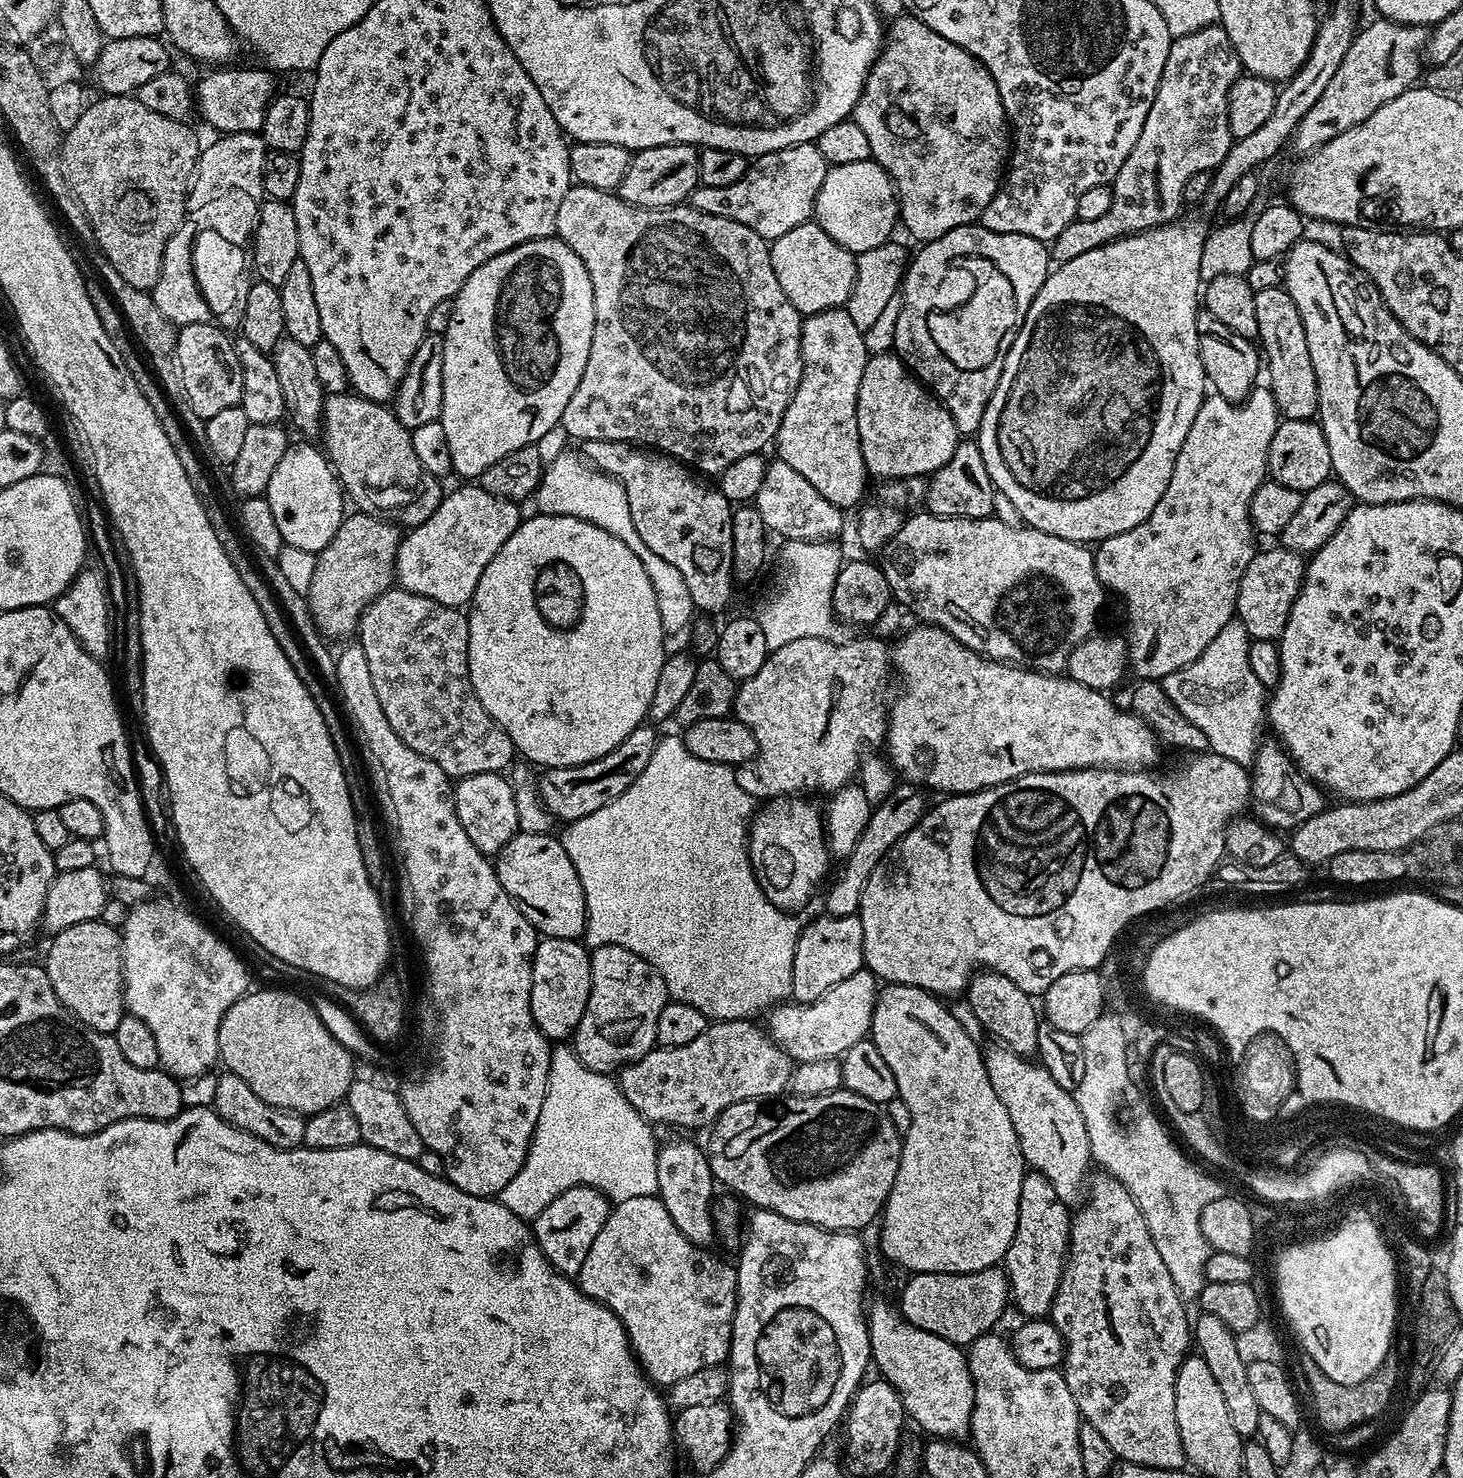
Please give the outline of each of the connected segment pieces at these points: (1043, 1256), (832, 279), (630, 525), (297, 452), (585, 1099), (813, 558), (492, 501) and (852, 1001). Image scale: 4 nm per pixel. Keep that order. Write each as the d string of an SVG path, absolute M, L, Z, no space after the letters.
M1025 1171L1022 1194L1018 1198L1018 1230L1014 1242L1006 1250L1002 1267L1008 1273L1008 1291L1014 1308L1024 1318L1044 1318L1051 1313L1052 1300L1064 1273L1064 1260L1068 1256L1068 1234L1072 1229L1069 1205L1061 1204L1054 1186L1042 1174Z
M814 222L794 226L794 230L786 230L786 234L770 244L770 266L774 266L778 283L801 317L847 305L854 290L856 257L857 253L846 250L846 246L838 246L838 242Z
M579 451L560 452L553 460L547 461L544 476L536 488L534 504L545 516L569 516L582 518L582 522L590 522L610 534L614 538L622 538L634 554L638 554L638 562L646 566L646 574L650 574L650 582L654 586L654 598L658 602L658 618L662 618L662 630L665 634L680 632L693 623L698 610L694 606L694 598L690 598L690 589L686 587L686 578L682 573L670 566L666 558L654 554L638 530L634 530L634 518L630 518L630 502L626 498L626 490L612 476L599 472L592 467Z
M304 442L308 444L293 443L282 454L282 462L274 466L274 474L270 477L270 486L268 487L266 498L270 502L270 511L274 514L274 519L278 521L278 531L282 533L285 545L298 550L318 553L326 547L338 534L338 526L342 526L346 515L346 493L340 487L340 480L336 476L336 469L332 467L332 461L315 443Z
M571 1046L553 1047L552 1057L550 1058L550 1078L546 1086L546 1099L542 1102L542 1114L538 1114L538 1126L534 1130L532 1141L528 1147L528 1153L522 1162L522 1170L518 1170L518 1174L514 1174L514 1178L510 1178L510 1182L506 1182L506 1186L500 1191L498 1199L500 1203L506 1206L506 1210L518 1214L518 1218L531 1222L536 1219L538 1214L542 1214L542 1210L546 1210L546 1206L550 1206L550 1202L554 1202L554 1198L558 1198L558 1194L562 1194L571 1188L599 1188L606 1193L609 1201L612 1202L619 1202L626 1198L645 1195L647 1188L644 1187L646 1187L647 1184L649 1187L650 1172L649 1169L648 1172L644 1169L644 1164L640 1161L644 1156L644 1144L640 1140L650 1139L652 1131L654 1131L653 1125L648 1123L642 1114L638 1114L638 1110L634 1110L634 1106L630 1106L630 1102L626 1102L619 1083L617 1083L611 1075L590 1070L577 1058L575 1048Z
M797 540L787 541L783 545L785 548L780 552L780 564L784 569L780 572L780 585L777 586L776 593L769 598L768 604L762 605L760 612L758 611L762 631L766 633L766 646L770 650L786 646L786 642L795 642L798 638L822 638L837 642L845 639L845 625L832 609L834 582L838 582L842 563L838 545L839 543L836 542L798 542Z
M476 482L461 483L461 488L449 491L444 501L416 528L411 529L401 539L399 552L396 555L395 583L401 588L410 590L414 594L422 594L426 598L434 598L434 602L442 602L451 608L460 608L471 601L474 590L478 586L478 578L482 578L482 570L490 566L494 554L502 550L506 538L514 534L520 525L522 513L521 505L515 500L494 498L494 494L487 492Z
M861 970L850 974L838 986L812 1004L781 1002L767 1013L766 1031L783 1052L794 1062L814 1062L818 1058L831 1060L843 1057L872 1030L872 1015L878 995L878 981L873 972Z

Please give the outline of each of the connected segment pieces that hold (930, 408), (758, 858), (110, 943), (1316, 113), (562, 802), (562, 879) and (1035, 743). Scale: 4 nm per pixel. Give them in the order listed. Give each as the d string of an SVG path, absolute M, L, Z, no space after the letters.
M892 352L869 356L866 362L866 371L862 373L862 386L858 390L858 438L869 477L876 479L877 476L880 482L905 480L911 476L931 477L932 473L946 466L950 458L954 458L954 450L962 443L954 418L908 371L900 357Z
M803 795L769 800L748 825L748 857L762 894L783 912L795 913L816 892L828 872L830 849L826 843L826 820L822 808L803 800Z
M100 920L78 922L78 926L70 926L66 930L55 933L51 937L52 945L48 948L48 964L46 971L50 978L50 986L54 986L54 994L58 994L61 1006L86 1026L99 1032L111 1033L122 1022L126 1015L124 1006L124 953L120 946L121 933L106 926Z
M1376 18L1376 21L1374 21L1373 24L1368 24L1365 26L1365 28L1363 25L1363 27L1361 27L1359 29L1359 31L1357 31L1355 38L1353 38L1352 41L1350 42L1350 50L1346 50L1346 58L1342 58L1342 66L1338 66L1338 70L1334 74L1334 79L1332 79L1332 81L1330 81L1329 84L1326 85L1326 90L1324 91L1324 93L1321 96L1319 96L1318 102L1314 102L1314 106L1310 106L1310 110L1306 114L1306 118L1302 118L1302 122L1300 123L1299 126L1296 127L1296 132L1294 135L1292 135L1292 138L1290 141L1291 147L1293 147L1293 146L1296 147L1297 150L1300 151L1300 154L1307 154L1309 152L1314 151L1314 149L1316 149L1316 148L1321 148L1323 146L1323 144L1325 144L1326 142L1330 142L1330 138L1334 138L1338 134L1342 134L1342 130L1350 130L1350 126L1358 126L1362 122L1366 122L1366 118L1370 118L1370 114L1374 114L1374 110L1378 110L1386 102L1390 102L1394 98L1398 98L1398 94L1402 94L1403 92L1406 91L1407 88L1413 87L1413 85L1415 85L1417 83L1417 81L1419 81L1416 79L1418 79L1420 76L1420 60L1421 60L1421 64L1422 64L1422 57L1424 56L1424 45L1428 43L1429 33L1430 33L1429 29L1427 27L1425 27L1425 25L1422 25L1422 24L1399 24L1398 22L1394 22L1393 20L1386 20L1383 18Z
M645 722L630 730L626 738L610 754L598 758L589 764L579 764L573 768L550 768L541 771L538 776L538 791L545 810L557 821L571 822L578 818L586 818L586 814L594 814L606 802L618 798L646 770L650 758L654 755L654 746L658 732L651 723Z
M517 832L502 851L494 857L494 867L498 874L498 882L502 882L502 890L510 894L510 898L522 910L522 914L536 928L541 937L570 938L580 940L586 926L586 898L582 890L582 882L578 878L578 870L574 870L574 862L570 862L570 854L562 846L555 835L548 832Z
M923 622L915 625L908 633L905 631L899 637L896 648L891 649L890 660L894 665L894 672L900 675L904 683L904 693L897 698L896 704L891 705L888 714L888 735L886 737L887 759L893 769L910 785L919 786L921 789L933 788L940 794L963 794L966 792L981 792L983 788L993 788L999 784L1005 784L1025 776L1031 772L1065 772L1075 768L1127 768L1129 770L1139 769L1141 766L1152 766L1160 756L1161 741L1152 731L1147 722L1141 716L1137 716L1131 710L1119 708L1107 700L1104 692L1094 690L1090 686L1082 686L1082 682L1074 682L1067 674L1049 674L1047 672L1034 672L1023 666L1014 664L1003 664L1000 660L985 659L979 652L970 650L958 642L958 638L951 636L946 630L937 628L935 624Z

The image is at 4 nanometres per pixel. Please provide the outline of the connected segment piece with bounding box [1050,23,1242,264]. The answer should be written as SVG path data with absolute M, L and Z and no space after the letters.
M1219 23L1206 26L1189 36L1175 37L1154 94L1154 102L1150 106L1150 114L1146 114L1146 122L1142 122L1142 134L1138 134L1138 142L1134 142L1134 150L1130 150L1130 158L1122 162L1122 170L1118 170L1112 179L1110 210L1106 210L1102 218L1072 220L1070 226L1058 234L1058 238L1050 241L1051 259L1056 264L1065 264L1070 262L1070 258L1078 258L1078 254L1098 250L1098 246L1106 246L1121 240L1123 236L1133 236L1135 232L1145 232L1160 224L1171 224L1177 219L1184 204L1186 182L1190 182L1194 174L1215 170L1232 149L1234 137L1228 121L1228 93L1241 75L1240 59L1230 42L1230 34L1226 34Z

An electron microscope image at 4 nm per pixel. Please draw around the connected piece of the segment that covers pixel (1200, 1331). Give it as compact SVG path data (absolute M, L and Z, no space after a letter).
M1201 1311L1200 1317L1194 1320L1194 1348L1206 1362L1210 1374L1218 1381L1218 1387L1222 1399L1226 1402L1226 1411L1230 1414L1230 1423L1234 1430L1238 1430L1241 1438L1252 1438L1259 1430L1259 1418L1261 1416L1258 1398L1254 1398L1254 1386L1250 1382L1248 1373L1249 1361L1244 1360L1240 1353L1240 1344L1237 1333L1232 1332L1224 1322L1214 1318L1209 1312Z

